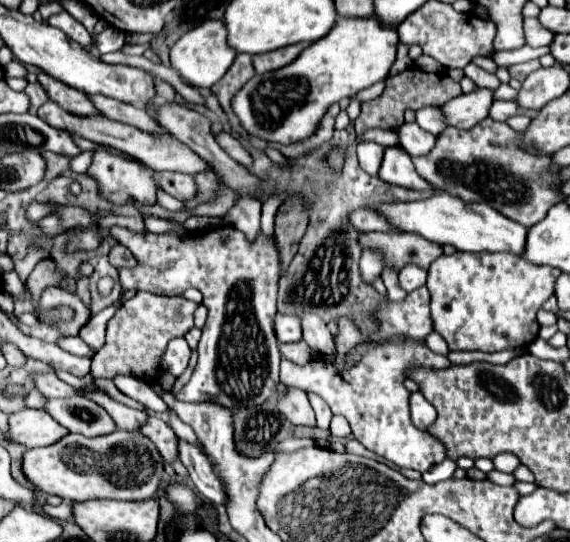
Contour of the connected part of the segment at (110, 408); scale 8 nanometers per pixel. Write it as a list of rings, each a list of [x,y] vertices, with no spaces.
[[[91,383],[89,387],[85,387],[85,391],[87,391],[87,397],[89,397],[89,399],[97,401],[99,405],[103,405],[103,407],[107,409],[107,413],[111,413],[111,417],[113,417],[115,423],[117,423],[117,427],[123,429],[123,431],[137,431],[137,429],[141,429],[141,427],[147,423],[147,419],[149,419],[149,415],[147,415],[145,411],[137,411],[137,409],[125,407],[123,403],[117,403],[117,401],[113,401],[113,399],[109,399],[103,391],[95,389],[93,383]]]

